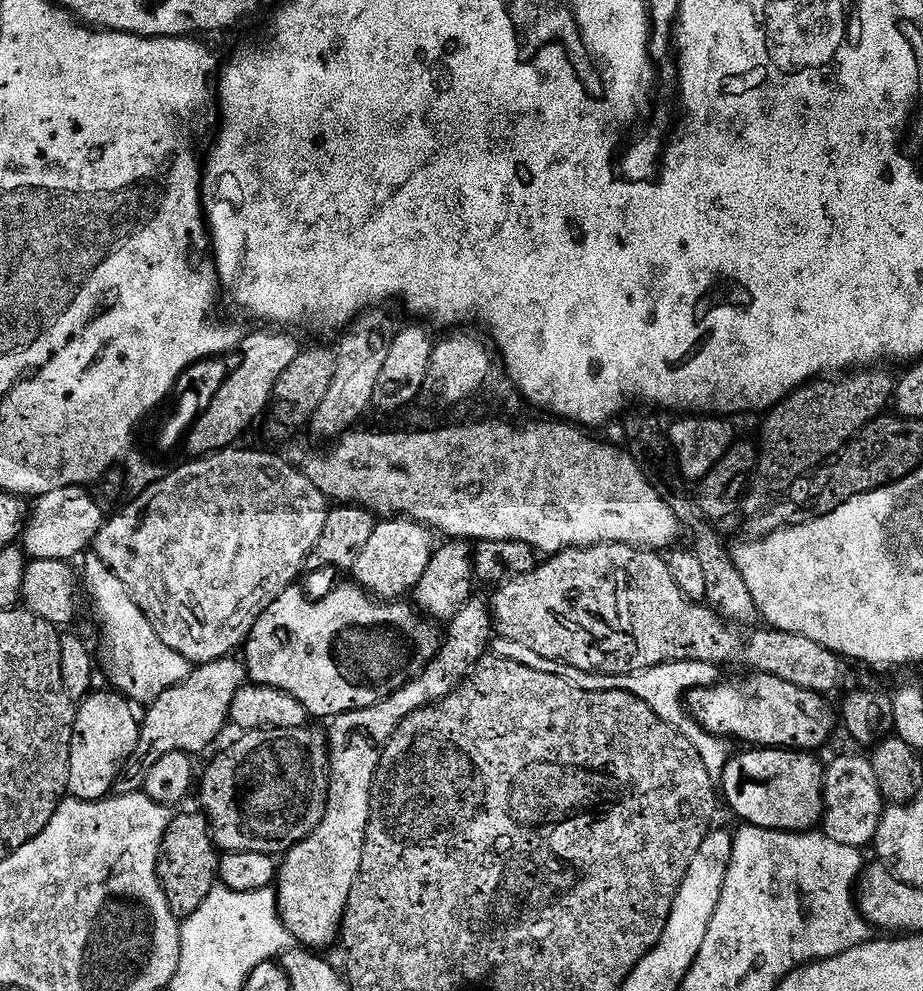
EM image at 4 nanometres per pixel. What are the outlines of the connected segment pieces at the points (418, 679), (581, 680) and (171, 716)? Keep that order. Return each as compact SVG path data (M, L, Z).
M473 598L453 620L447 621L436 657L419 676L413 676L374 706L353 708L351 712L331 717L329 724L332 725L326 728L330 745L330 783L325 814L320 825L302 842L283 853L278 864L274 885L276 911L288 929L339 929L343 925L350 890L360 877L368 820L372 817L372 780L376 777L382 755L381 745L376 745L376 740L388 741L392 732L398 730L400 723L410 714L437 704L455 692L461 680L479 664L493 636L489 605Z
M496 638L490 644L491 655L499 660L510 662L522 662L522 666L530 666L530 670L542 670L542 674L554 674L570 686L578 686L578 690L590 690L591 692L605 692L606 690L622 690L637 696L662 722L674 726L685 738L698 750L702 762L706 762L706 770L713 778L718 778L726 766L726 762L734 755L734 748L725 737L710 734L700 724L692 719L687 707L686 697L693 688L713 688L721 683L721 669L710 662L694 662L693 660L679 660L673 664L659 664L648 668L644 672L632 672L629 676L604 676L600 672L587 672L578 670L569 664L563 664L550 658L542 658L542 654L522 646L518 642L510 642L510 638Z
M236 658L211 660L209 664L193 667L184 681L173 686L172 689L166 690L158 699L147 705L145 712L148 713L142 716L140 720L138 746L130 753L128 762L124 765L124 771L120 773L119 778L116 780L115 795L125 796L131 792L141 791L150 766L154 766L154 762L158 762L158 758L162 758L171 752L197 754L196 752L206 751L215 742L216 735L224 728L224 723L226 725L229 723L234 694L238 694L238 690L243 688L246 683L243 663L239 659L232 659Z

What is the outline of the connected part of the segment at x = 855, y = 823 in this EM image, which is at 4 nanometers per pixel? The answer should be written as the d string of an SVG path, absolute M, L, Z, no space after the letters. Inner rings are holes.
M867 755L840 756L824 770L824 813L822 831L842 846L854 846L864 850L876 839L880 814L886 801L878 790L878 778L874 778L874 766Z

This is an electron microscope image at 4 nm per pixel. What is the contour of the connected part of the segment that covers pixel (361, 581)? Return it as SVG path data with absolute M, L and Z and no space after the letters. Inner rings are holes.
M384 518L379 521L370 534L366 546L355 553L352 564L351 579L359 584L369 596L385 602L396 602L407 594L415 593L418 582L422 582L422 574L426 574L426 566L430 566L430 558L434 551L432 544L433 529L407 518Z

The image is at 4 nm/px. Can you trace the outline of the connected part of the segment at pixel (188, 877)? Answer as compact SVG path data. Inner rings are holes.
M203 811L184 812L173 815L168 833L160 847L158 858L158 878L166 898L170 902L170 910L178 918L187 918L206 902L206 898L217 887L220 875L221 853L212 841L212 829L208 827L208 818Z

